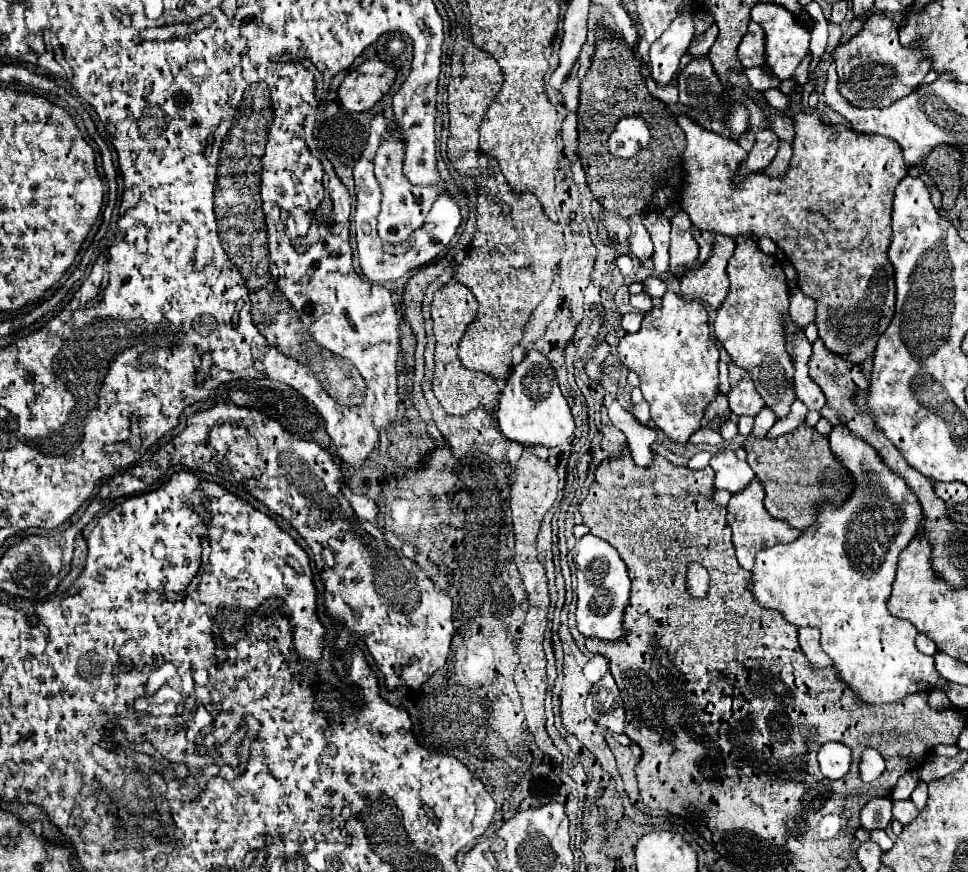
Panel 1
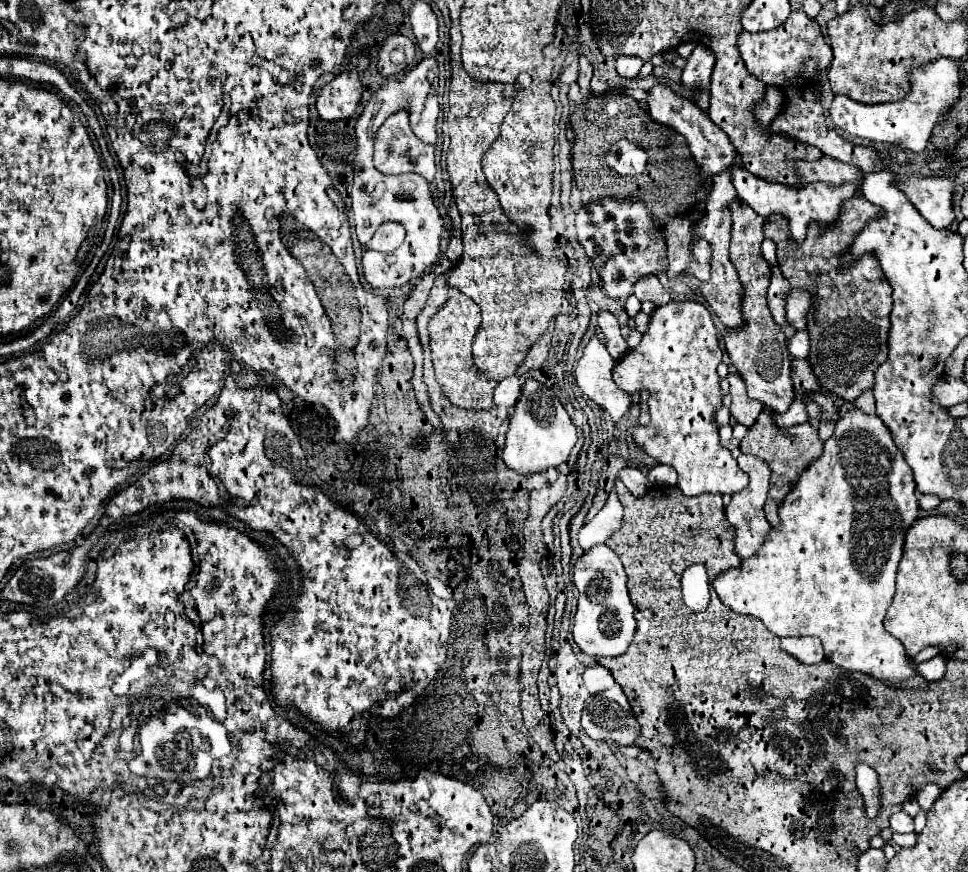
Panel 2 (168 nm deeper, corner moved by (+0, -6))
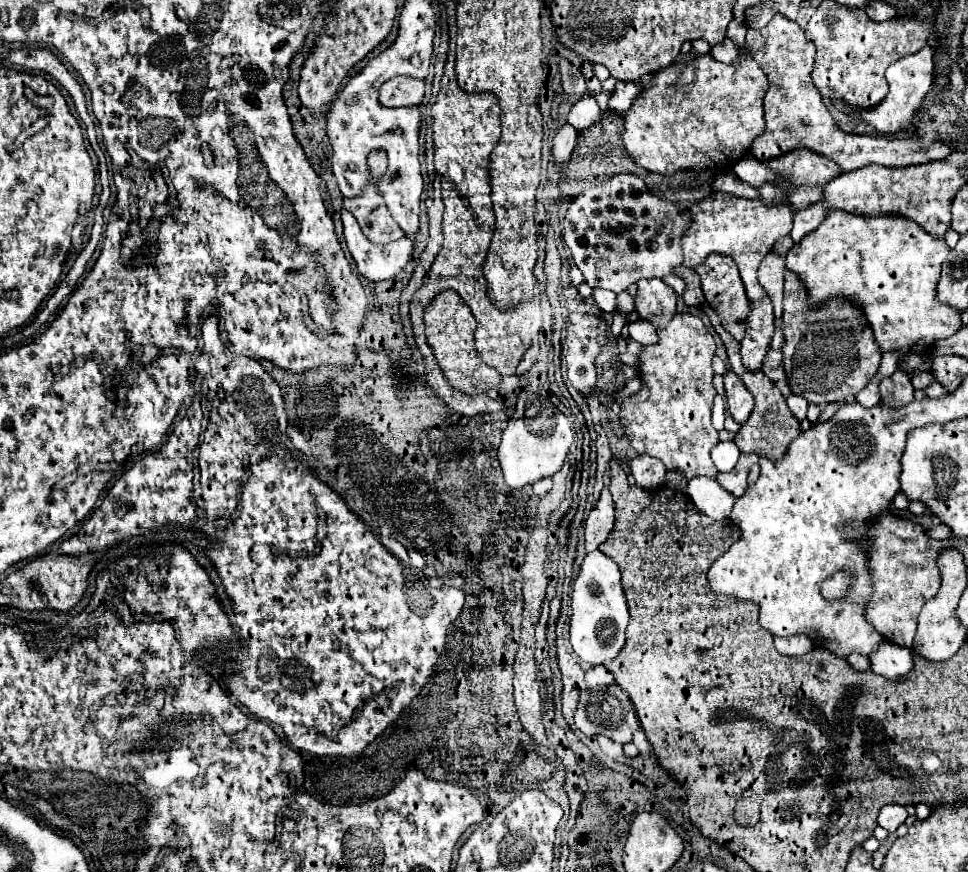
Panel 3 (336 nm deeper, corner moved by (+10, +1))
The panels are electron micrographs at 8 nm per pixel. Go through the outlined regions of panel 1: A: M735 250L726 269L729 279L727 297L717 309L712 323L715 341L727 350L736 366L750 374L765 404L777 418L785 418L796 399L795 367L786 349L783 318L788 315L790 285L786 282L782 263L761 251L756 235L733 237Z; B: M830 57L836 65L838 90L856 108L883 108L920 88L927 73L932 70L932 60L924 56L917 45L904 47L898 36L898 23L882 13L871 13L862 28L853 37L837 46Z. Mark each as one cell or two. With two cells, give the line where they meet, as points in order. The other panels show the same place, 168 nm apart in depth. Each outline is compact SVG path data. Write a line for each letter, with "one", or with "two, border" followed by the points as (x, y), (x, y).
A: one
B: one

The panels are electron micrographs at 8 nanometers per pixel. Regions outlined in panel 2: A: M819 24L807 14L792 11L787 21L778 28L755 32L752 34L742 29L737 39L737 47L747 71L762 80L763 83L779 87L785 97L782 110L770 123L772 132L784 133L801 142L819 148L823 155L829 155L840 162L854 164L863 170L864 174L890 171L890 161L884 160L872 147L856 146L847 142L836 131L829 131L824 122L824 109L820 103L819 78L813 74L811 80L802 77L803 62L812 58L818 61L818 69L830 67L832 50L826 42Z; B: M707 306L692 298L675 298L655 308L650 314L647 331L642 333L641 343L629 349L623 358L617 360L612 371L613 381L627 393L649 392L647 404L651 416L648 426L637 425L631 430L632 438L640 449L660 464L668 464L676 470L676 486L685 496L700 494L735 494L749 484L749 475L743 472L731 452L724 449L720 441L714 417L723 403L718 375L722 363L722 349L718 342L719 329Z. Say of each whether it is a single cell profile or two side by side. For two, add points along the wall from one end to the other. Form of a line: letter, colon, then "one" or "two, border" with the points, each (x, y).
A: one
B: one

